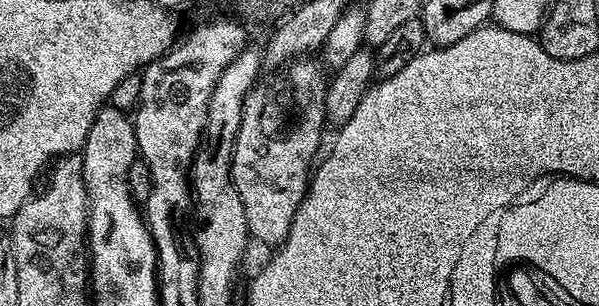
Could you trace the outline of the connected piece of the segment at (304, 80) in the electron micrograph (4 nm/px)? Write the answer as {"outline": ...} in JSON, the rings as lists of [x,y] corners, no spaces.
{"outline":[[[303,56],[255,81],[254,87],[242,101],[240,132],[236,132],[230,175],[244,206],[247,232],[255,243],[263,242],[264,245],[270,246],[269,248],[281,246],[292,228],[296,212],[302,207],[312,177],[312,167],[319,157],[318,145],[322,142],[322,125],[326,126],[328,122],[325,112],[327,81],[328,74],[321,61]]]}

